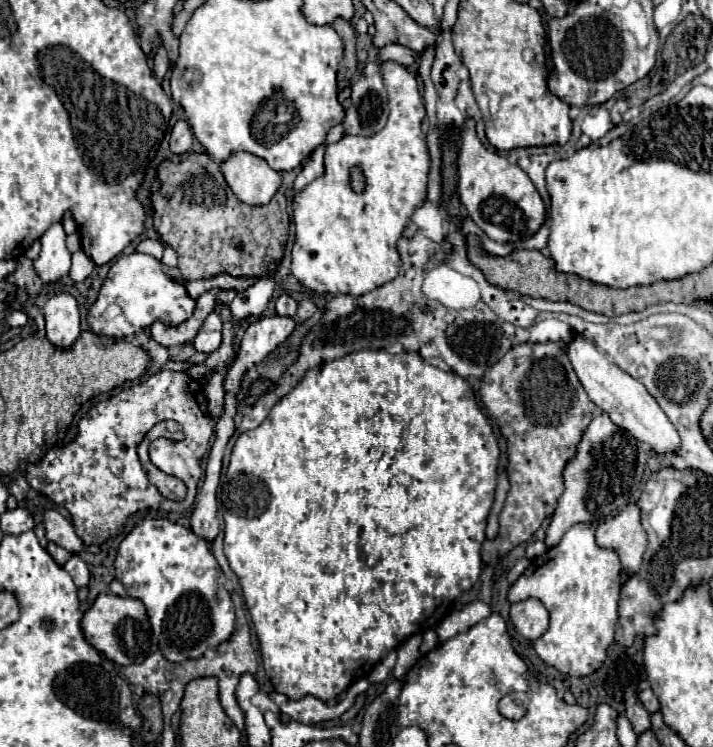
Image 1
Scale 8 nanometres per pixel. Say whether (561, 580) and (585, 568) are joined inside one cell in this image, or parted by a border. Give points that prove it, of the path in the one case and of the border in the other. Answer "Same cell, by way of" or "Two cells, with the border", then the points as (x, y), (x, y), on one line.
Same cell, by way of (583, 562)

